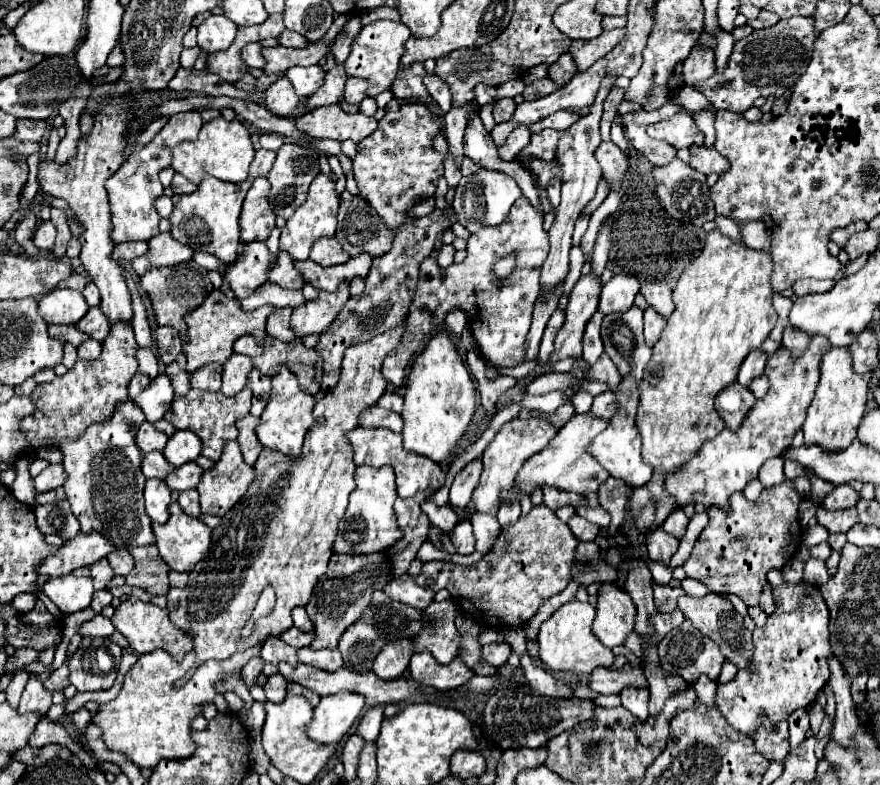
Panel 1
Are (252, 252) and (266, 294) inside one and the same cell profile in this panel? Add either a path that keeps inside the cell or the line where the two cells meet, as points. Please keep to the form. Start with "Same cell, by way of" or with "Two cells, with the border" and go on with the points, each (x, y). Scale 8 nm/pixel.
Two cells, with the border (239, 300), (245, 297), (249, 297), (249, 295), (253, 294), (253, 291), (257, 289), (258, 286), (261, 286), (263, 285), (263, 283), (268, 282)

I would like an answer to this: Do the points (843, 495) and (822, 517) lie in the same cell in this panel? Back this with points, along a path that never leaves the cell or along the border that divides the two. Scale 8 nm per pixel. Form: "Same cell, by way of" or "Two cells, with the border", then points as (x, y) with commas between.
Two cells, with the border (820, 506), (823, 509), (826, 509), (826, 512), (840, 512), (840, 510), (856, 507)

